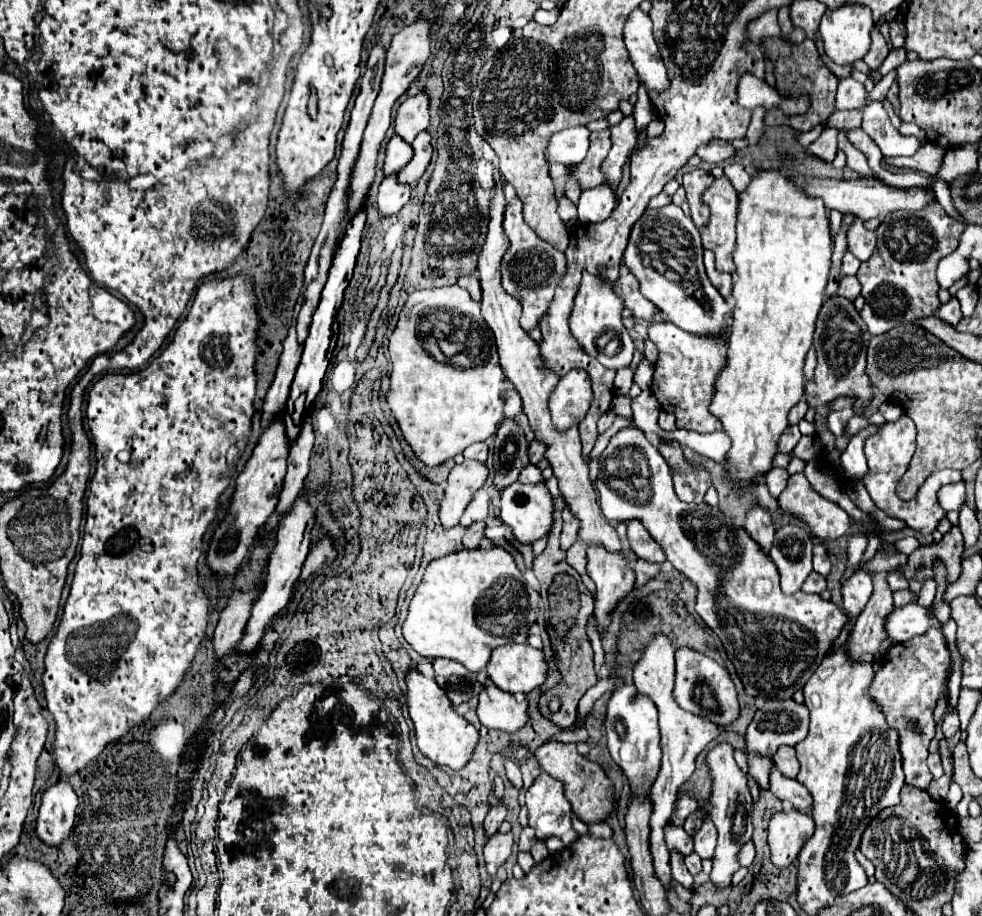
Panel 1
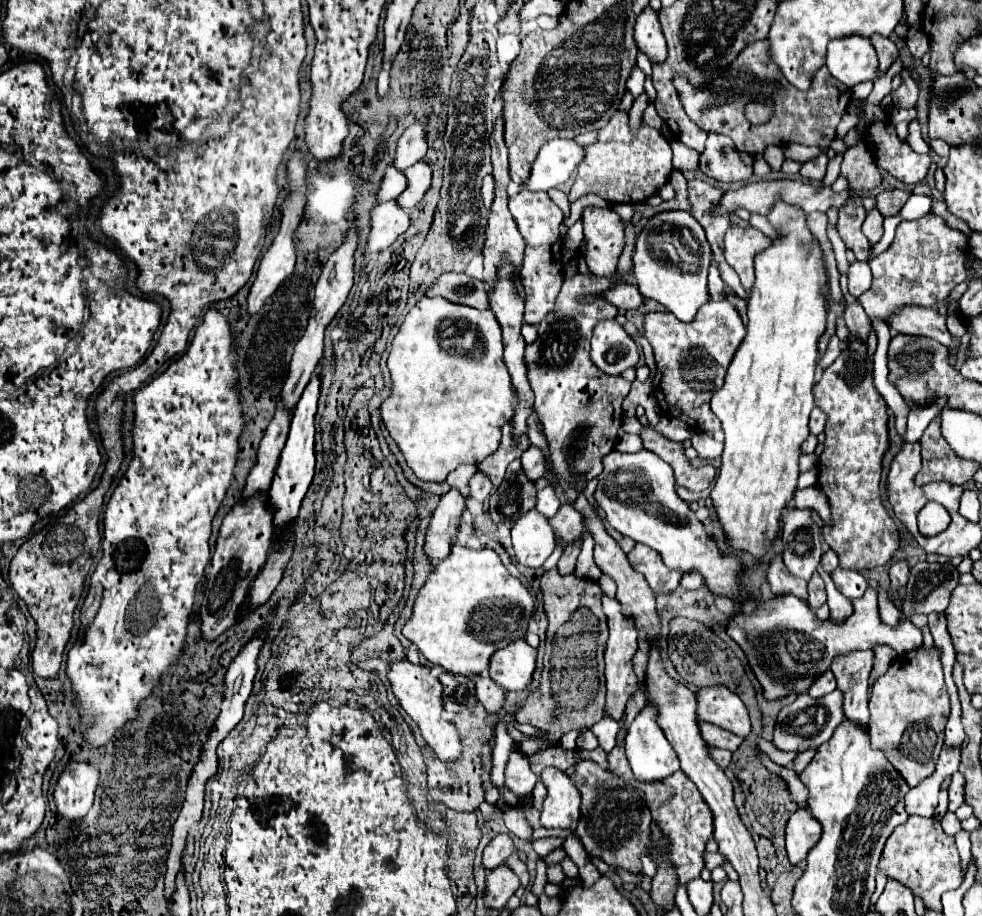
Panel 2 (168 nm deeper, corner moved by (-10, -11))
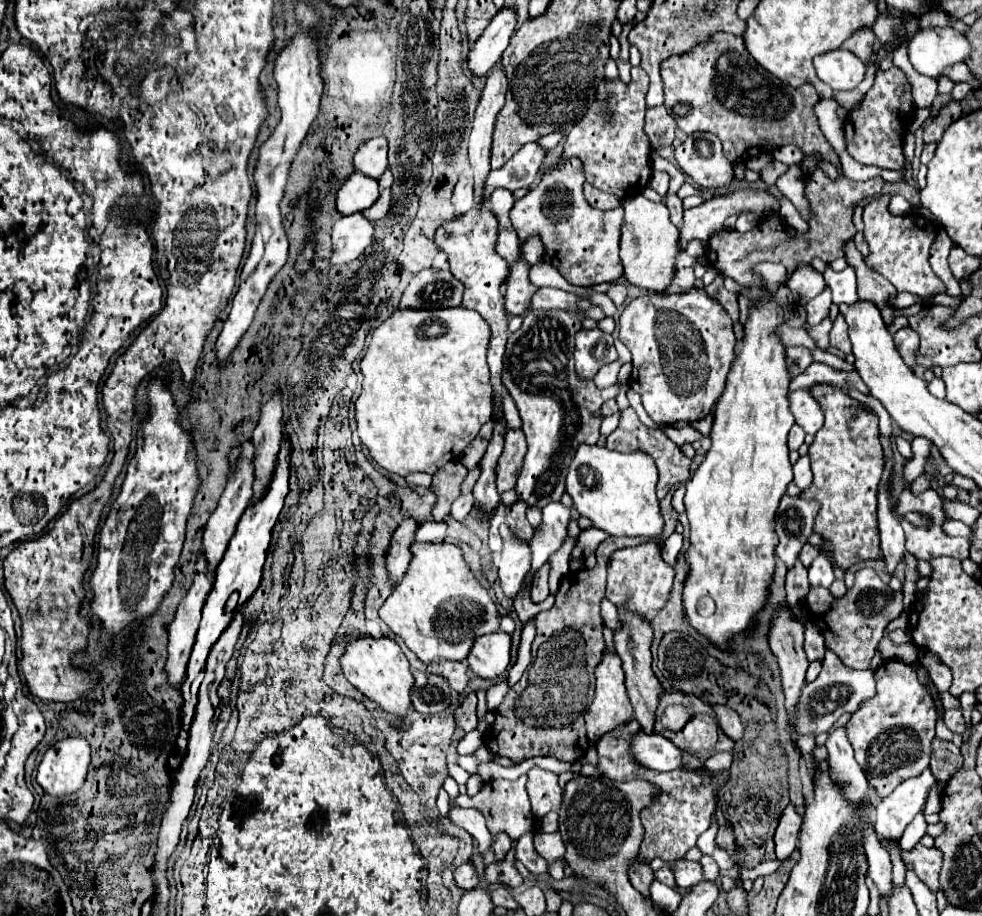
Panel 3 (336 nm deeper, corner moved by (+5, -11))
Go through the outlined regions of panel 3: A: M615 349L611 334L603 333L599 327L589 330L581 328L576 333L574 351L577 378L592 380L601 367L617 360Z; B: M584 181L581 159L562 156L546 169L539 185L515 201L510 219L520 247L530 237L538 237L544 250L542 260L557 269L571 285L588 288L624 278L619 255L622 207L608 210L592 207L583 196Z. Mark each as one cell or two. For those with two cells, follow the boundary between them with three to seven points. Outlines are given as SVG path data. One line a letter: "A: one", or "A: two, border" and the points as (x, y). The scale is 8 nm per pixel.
A: one
B: one

